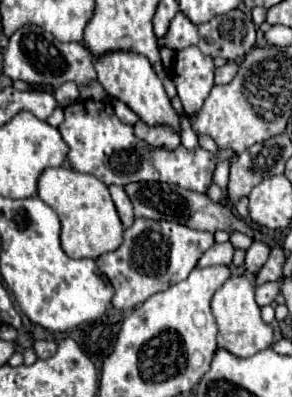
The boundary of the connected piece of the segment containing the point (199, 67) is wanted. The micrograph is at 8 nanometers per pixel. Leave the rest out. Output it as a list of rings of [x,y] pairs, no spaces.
[[[196,46],[180,50],[176,54],[172,82],[176,84],[184,114],[192,116],[202,108],[206,96],[214,86],[212,58],[202,54]]]

